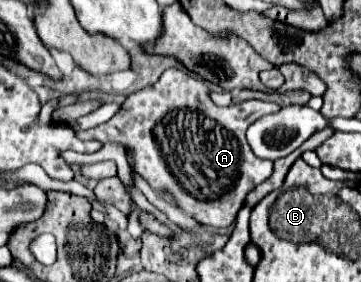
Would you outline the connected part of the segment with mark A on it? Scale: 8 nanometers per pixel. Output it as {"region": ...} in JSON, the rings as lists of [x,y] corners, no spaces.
{"region":[[[168,69],[156,85],[128,95],[110,121],[76,135],[122,145],[126,155],[132,157],[134,171],[152,189],[164,193],[170,203],[202,225],[230,227],[246,195],[272,175],[272,163],[258,159],[250,151],[246,129],[260,117],[278,111],[280,105],[270,101],[244,101],[240,105],[218,107],[210,99],[206,81],[192,77],[188,71]]]}

